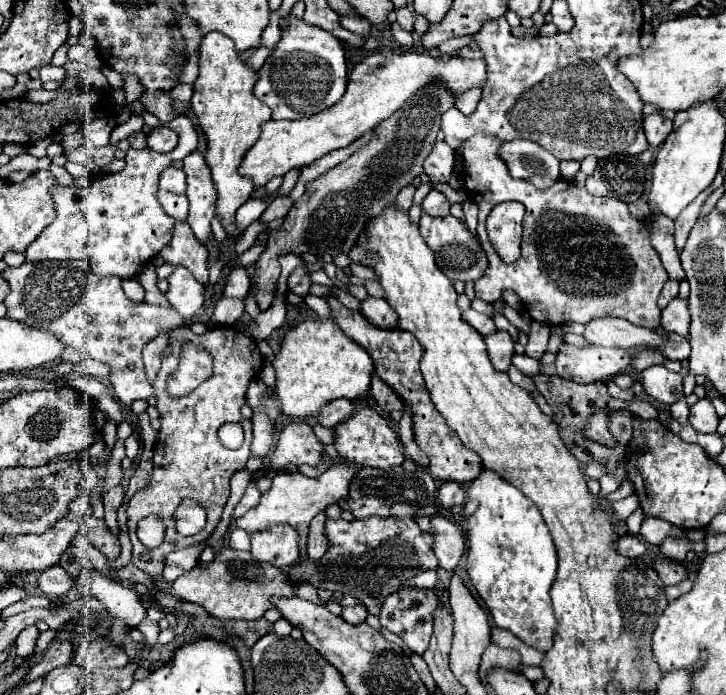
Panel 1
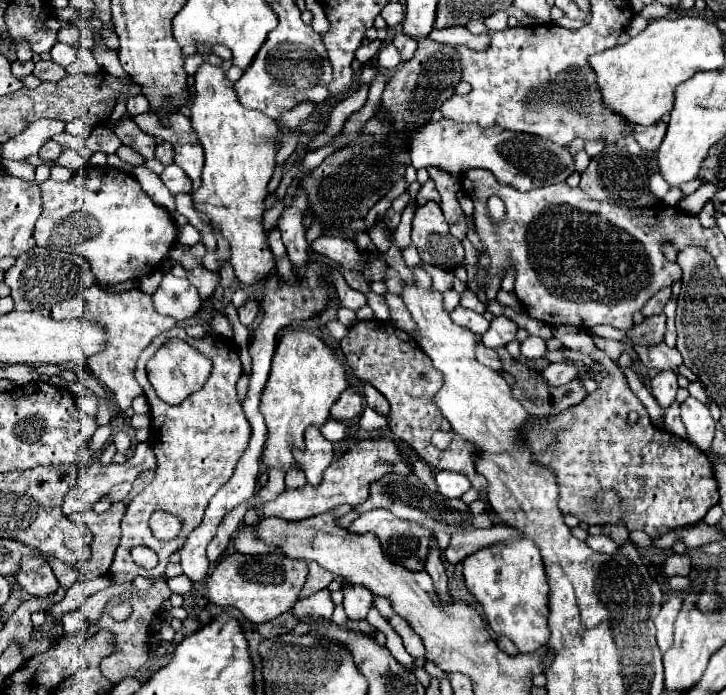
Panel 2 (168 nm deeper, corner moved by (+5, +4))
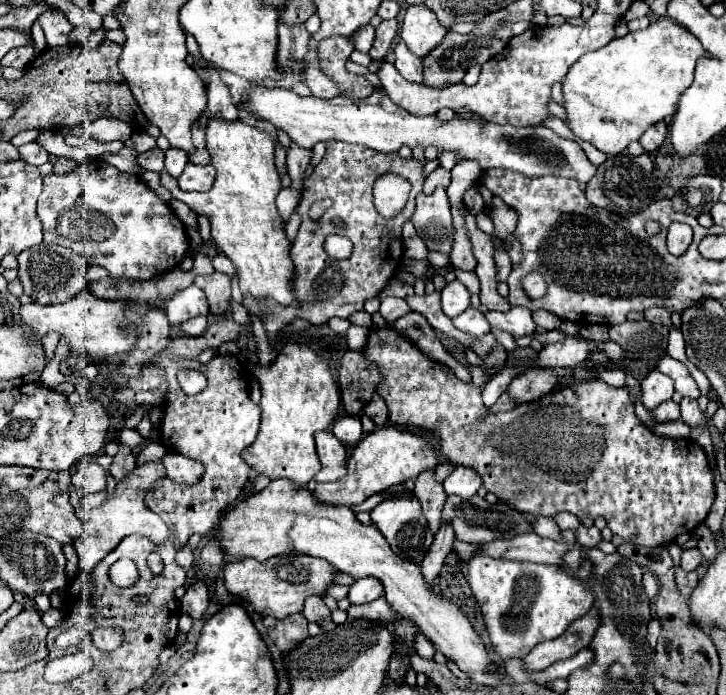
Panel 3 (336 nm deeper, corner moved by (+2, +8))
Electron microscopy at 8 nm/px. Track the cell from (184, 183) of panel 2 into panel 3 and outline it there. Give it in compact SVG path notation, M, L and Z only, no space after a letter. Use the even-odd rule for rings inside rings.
M187 164L185 172L177 178L181 190L185 192L203 192L211 188L211 182L215 180L215 168L211 164L207 166L195 166L195 164Z

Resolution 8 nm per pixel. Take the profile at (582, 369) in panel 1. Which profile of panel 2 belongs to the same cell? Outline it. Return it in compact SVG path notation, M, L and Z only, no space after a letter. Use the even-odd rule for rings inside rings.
M556 362L556 364L548 364L548 368L542 370L542 376L546 378L548 384L552 386L562 386L568 384L570 380L574 380L578 376L578 366L572 362Z

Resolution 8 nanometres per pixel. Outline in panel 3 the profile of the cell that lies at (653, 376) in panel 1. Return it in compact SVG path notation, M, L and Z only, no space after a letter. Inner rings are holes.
M653 370L647 378L641 380L641 404L647 410L657 408L665 400L671 400L673 392L675 390L673 390L671 378L661 374L659 370Z

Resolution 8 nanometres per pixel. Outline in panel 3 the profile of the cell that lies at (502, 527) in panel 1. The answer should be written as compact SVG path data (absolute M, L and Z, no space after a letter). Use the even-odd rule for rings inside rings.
M475 556L469 560L469 584L483 612L489 640L501 660L525 658L539 642L561 636L595 602L591 586L583 586L563 568L549 564Z

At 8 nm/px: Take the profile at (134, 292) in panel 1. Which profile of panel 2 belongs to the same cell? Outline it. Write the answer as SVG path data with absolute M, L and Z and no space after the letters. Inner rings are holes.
M164 274L162 284L152 294L152 300L160 314L176 320L192 318L202 304L198 290L186 278L176 278L172 274Z

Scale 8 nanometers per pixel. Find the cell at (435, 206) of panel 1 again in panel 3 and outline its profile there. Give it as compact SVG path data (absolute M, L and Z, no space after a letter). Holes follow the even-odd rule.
M435 168L435 170L425 178L425 188L423 188L423 192L425 192L425 194L431 194L437 186L447 188L449 182L451 182L451 172L447 172L445 168Z

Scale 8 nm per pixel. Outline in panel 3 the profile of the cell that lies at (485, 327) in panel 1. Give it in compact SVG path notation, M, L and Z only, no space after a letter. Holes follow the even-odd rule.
M467 308L461 316L453 318L453 326L457 330L465 332L465 334L475 336L475 338L479 338L479 336L483 336L483 334L487 334L491 330L487 318L479 310L475 310L475 308Z

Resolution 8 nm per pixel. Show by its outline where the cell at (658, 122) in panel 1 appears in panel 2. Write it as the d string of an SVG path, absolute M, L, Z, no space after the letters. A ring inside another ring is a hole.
M658 120L652 126L634 126L634 138L640 144L642 150L658 150L664 134L666 134L666 122Z

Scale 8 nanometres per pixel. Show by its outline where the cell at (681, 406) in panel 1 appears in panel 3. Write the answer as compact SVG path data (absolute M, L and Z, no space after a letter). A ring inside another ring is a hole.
M667 400L667 402L663 402L661 406L657 406L657 408L651 412L651 416L653 416L655 422L675 420L675 418L679 418L679 404L675 404L673 400Z

